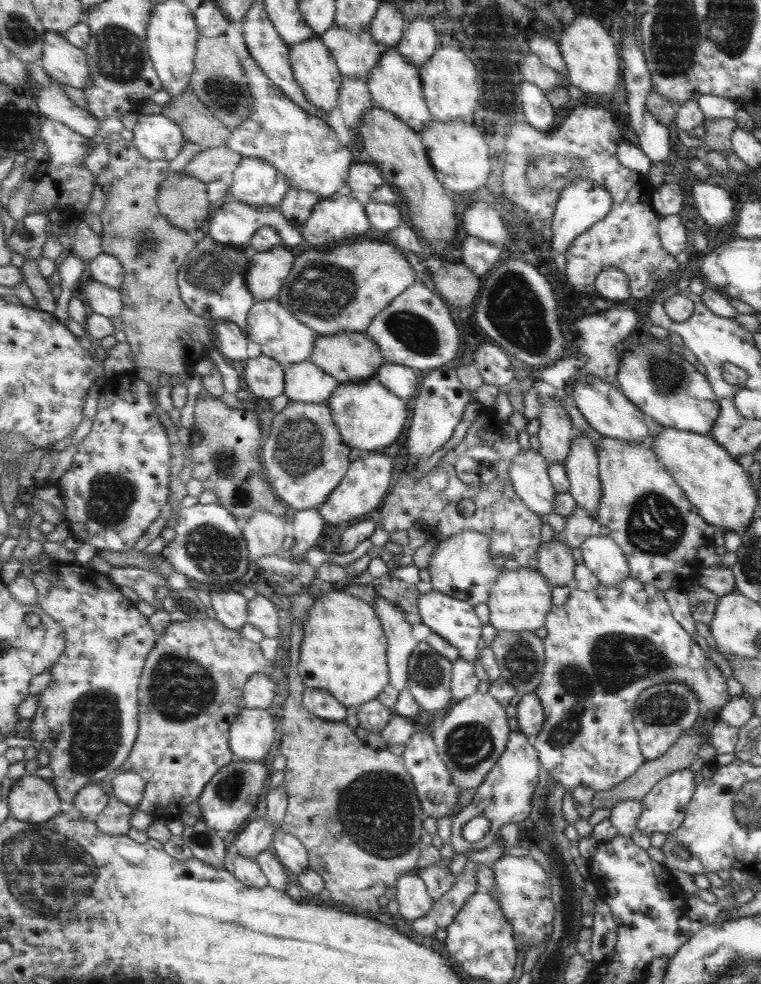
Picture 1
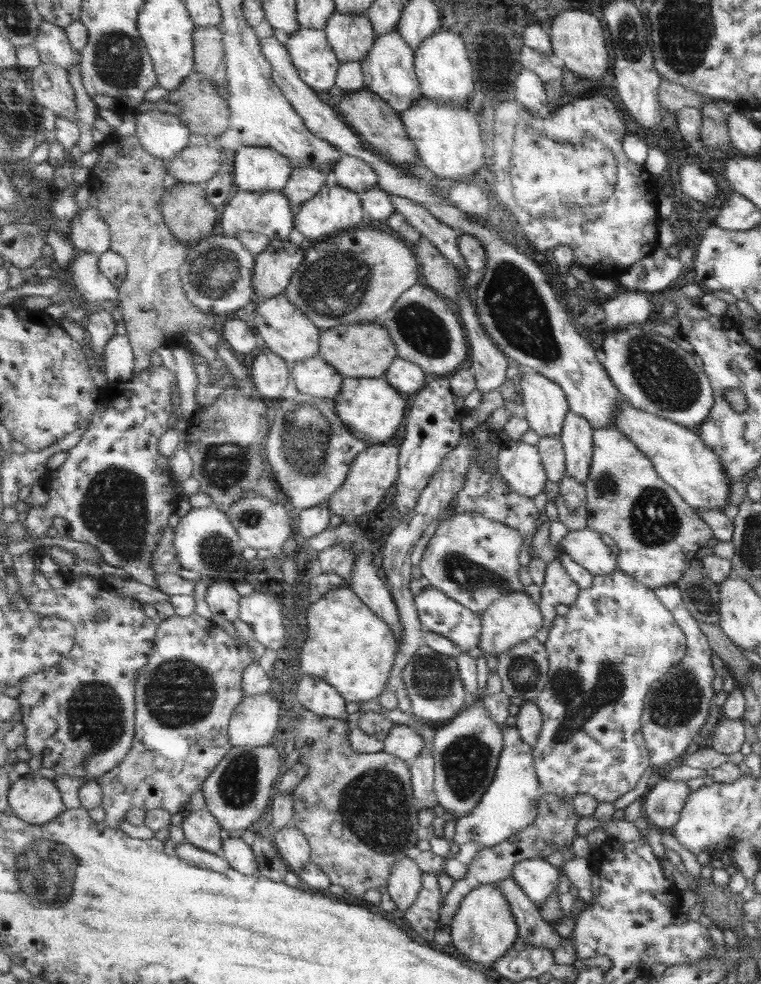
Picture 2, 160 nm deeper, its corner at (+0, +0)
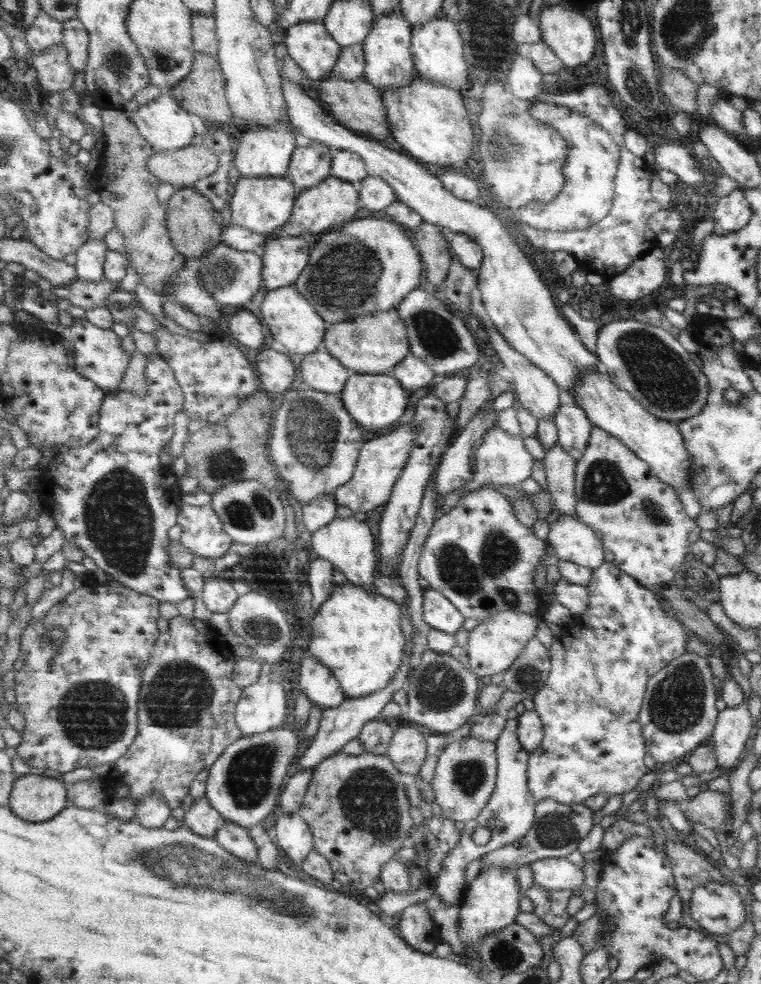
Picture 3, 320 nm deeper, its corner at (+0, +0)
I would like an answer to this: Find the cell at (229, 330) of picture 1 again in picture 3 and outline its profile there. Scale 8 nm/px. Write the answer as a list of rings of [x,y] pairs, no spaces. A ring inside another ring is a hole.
[[[240,308],[239,312],[231,317],[229,328],[233,338],[239,340],[243,346],[261,348],[265,344],[261,320],[247,309]]]

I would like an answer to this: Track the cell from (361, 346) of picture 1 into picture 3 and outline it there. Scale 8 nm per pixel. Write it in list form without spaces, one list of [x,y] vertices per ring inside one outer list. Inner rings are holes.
[[[371,312],[347,322],[327,324],[326,348],[356,373],[394,376],[395,367],[411,353],[410,332],[399,312]]]

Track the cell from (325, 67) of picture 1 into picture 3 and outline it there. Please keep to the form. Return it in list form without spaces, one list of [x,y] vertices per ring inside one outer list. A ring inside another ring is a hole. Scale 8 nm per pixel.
[[[323,21],[285,27],[288,55],[308,83],[329,80],[343,47],[331,37]]]

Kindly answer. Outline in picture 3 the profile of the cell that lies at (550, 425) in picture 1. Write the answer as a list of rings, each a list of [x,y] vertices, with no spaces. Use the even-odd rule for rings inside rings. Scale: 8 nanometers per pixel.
[[[475,318],[476,323],[481,324],[483,329],[488,333],[491,346],[498,355],[499,362],[501,362],[514,375],[514,394],[516,403],[519,406],[526,408],[536,420],[539,419],[553,419],[555,413],[562,405],[561,390],[558,382],[545,370],[539,368],[535,363],[532,363],[529,358],[523,356],[515,347],[499,332],[499,329],[492,323],[491,326],[484,326],[481,321]]]

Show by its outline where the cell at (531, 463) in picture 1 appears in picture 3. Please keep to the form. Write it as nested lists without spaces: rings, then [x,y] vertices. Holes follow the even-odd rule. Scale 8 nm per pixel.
[[[491,427],[484,434],[481,442],[475,448],[475,472],[473,480],[467,482],[465,486],[459,490],[454,490],[442,499],[441,507],[437,507],[437,518],[447,514],[453,507],[458,505],[460,498],[464,497],[467,492],[473,492],[486,485],[509,485],[518,487],[523,480],[531,478],[531,470],[533,470],[533,456],[527,452],[525,444],[523,444],[522,436],[511,436],[501,427]]]

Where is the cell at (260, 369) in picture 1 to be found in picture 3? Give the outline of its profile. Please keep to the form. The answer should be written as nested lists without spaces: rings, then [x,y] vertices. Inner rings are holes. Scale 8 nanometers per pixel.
[[[267,348],[261,351],[256,358],[258,378],[261,382],[261,389],[271,392],[285,392],[291,388],[297,368],[291,362],[288,352],[277,352]],[[265,386],[265,388],[263,388]]]

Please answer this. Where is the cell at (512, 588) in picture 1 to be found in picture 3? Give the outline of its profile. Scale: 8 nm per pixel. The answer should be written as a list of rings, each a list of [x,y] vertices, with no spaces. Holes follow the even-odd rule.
[[[504,610],[493,614],[491,619],[480,622],[468,636],[467,649],[468,667],[476,674],[481,676],[493,676],[499,672],[507,672],[514,666],[514,662],[522,654],[526,644],[535,638],[539,624],[543,622],[541,614],[527,614],[516,610]]]

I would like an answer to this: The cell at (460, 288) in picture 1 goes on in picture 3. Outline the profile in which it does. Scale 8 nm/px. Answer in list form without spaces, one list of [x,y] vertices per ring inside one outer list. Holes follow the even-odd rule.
[[[423,221],[416,228],[416,243],[423,255],[423,264],[427,269],[427,278],[434,285],[442,285],[452,267],[450,242],[445,238],[444,228]]]

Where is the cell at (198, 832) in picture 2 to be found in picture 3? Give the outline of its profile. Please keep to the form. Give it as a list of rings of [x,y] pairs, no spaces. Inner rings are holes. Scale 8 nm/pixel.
[[[207,796],[194,799],[193,805],[186,812],[183,824],[198,835],[215,839],[217,831],[224,825],[224,816],[213,808]]]

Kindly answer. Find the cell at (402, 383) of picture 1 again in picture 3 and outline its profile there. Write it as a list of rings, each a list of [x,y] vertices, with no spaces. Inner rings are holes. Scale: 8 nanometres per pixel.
[[[413,353],[407,355],[394,370],[394,376],[409,393],[410,390],[421,390],[421,388],[432,386],[431,382],[435,378],[435,374],[434,368],[431,368],[427,361]]]

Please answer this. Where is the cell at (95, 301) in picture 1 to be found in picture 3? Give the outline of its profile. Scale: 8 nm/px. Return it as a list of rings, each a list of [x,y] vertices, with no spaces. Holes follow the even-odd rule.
[[[91,239],[85,243],[76,254],[74,267],[78,272],[78,278],[91,282],[105,279],[104,264],[107,251],[103,239]]]

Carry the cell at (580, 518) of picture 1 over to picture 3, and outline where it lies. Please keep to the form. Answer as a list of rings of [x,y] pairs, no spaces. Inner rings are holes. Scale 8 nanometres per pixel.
[[[559,443],[543,458],[548,481],[547,491],[553,497],[556,510],[563,516],[579,518],[577,515],[577,474],[576,458],[571,456]]]

